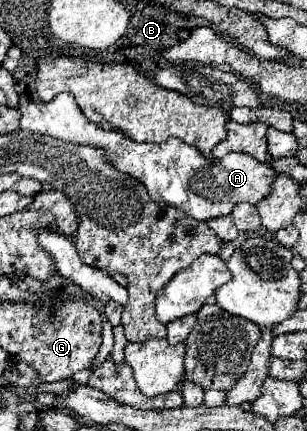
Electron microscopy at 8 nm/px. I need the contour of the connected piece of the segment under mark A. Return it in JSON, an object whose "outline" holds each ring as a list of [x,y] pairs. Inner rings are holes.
{"outline":[[[59,93],[59,97],[51,101],[33,101],[29,97],[21,97],[17,105],[21,113],[21,129],[57,137],[75,145],[93,145],[103,151],[107,161],[137,179],[145,185],[149,197],[155,203],[173,205],[183,209],[189,217],[197,221],[207,221],[213,217],[229,215],[235,203],[247,201],[257,203],[271,191],[271,181],[277,175],[269,163],[259,163],[247,153],[229,153],[223,159],[209,161],[195,147],[179,141],[167,139],[165,143],[137,143],[123,133],[113,129],[103,129],[101,125],[89,121],[83,111],[75,105],[71,93]]]}

